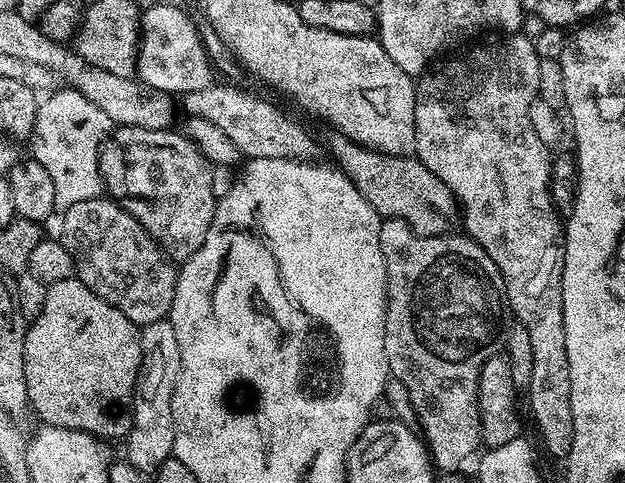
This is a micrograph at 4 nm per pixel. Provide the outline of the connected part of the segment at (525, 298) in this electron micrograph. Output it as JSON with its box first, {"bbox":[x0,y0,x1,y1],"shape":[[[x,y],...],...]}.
{"bbox":[414,32,573,460],"shape":[[[511,32],[503,38],[500,42],[491,42],[488,46],[479,46],[476,50],[471,50],[468,54],[463,54],[460,58],[451,58],[444,66],[436,65],[434,68],[428,69],[415,82],[415,152],[414,157],[421,160],[421,164],[425,164],[425,168],[429,168],[429,172],[433,172],[433,176],[437,176],[437,180],[441,180],[451,191],[455,194],[455,201],[459,203],[461,211],[461,226],[465,231],[466,237],[472,238],[474,242],[481,248],[485,248],[485,252],[489,252],[489,256],[493,260],[493,264],[497,264],[497,268],[501,272],[501,276],[505,280],[505,288],[507,289],[507,304],[510,313],[513,315],[514,321],[524,326],[525,331],[529,332],[530,347],[533,352],[533,372],[532,378],[525,385],[525,392],[527,398],[531,401],[531,414],[535,417],[535,426],[539,429],[539,438],[543,441],[543,446],[552,454],[553,457],[559,460],[566,459],[569,448],[573,444],[573,408],[571,407],[571,381],[569,380],[569,356],[565,352],[565,312],[563,311],[563,301],[561,300],[561,276],[563,275],[563,235],[565,233],[564,223],[561,221],[560,211],[555,209],[554,204],[551,202],[551,158],[549,157],[548,147],[541,144],[541,140],[537,137],[537,132],[533,132],[533,124],[529,120],[529,110],[532,104],[535,103],[536,98],[539,96],[539,85],[537,84],[537,72],[539,71],[539,54],[535,50],[534,41],[530,37],[526,38],[526,33]]]}

